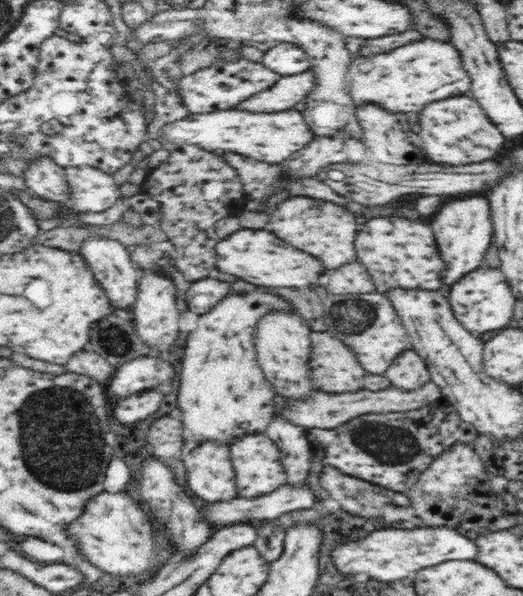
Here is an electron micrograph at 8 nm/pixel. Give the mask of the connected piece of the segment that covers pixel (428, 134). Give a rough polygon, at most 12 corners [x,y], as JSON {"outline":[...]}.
{"outline":[[467,96],[423,112],[423,152],[437,164],[495,158],[505,138]]}

